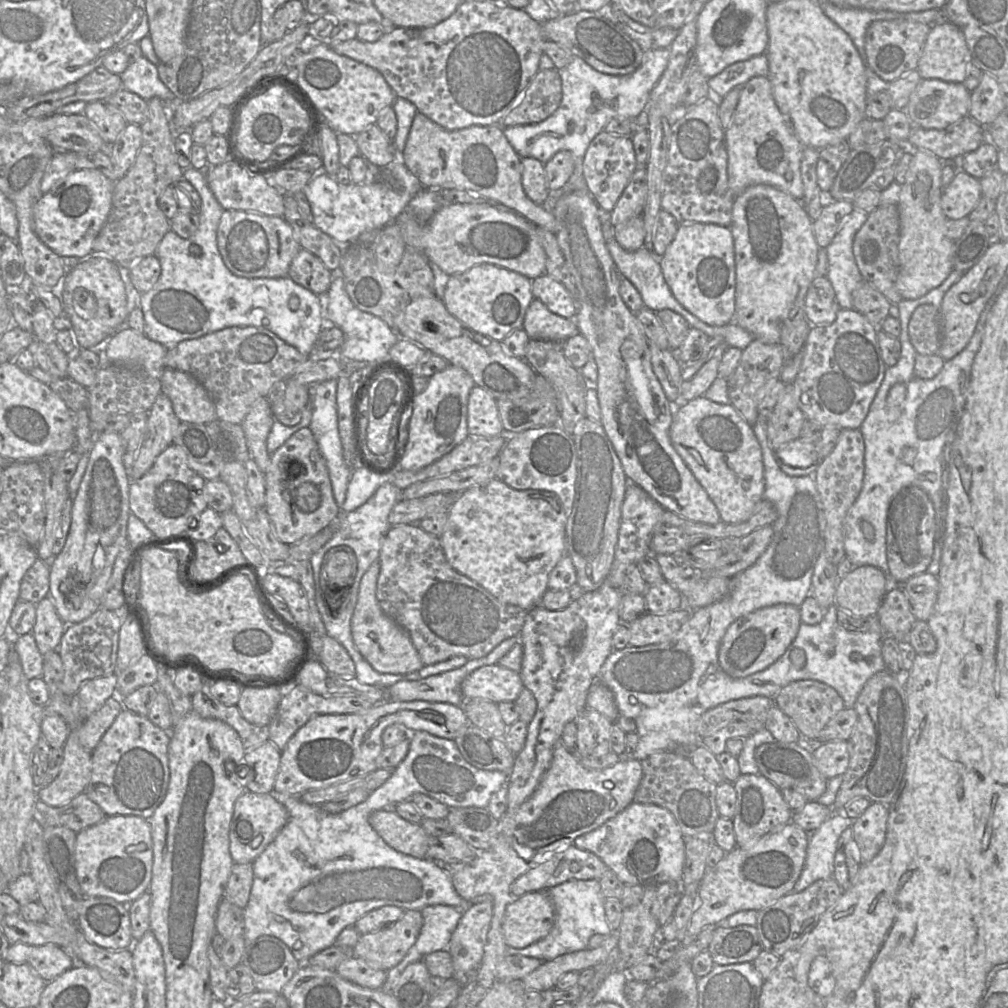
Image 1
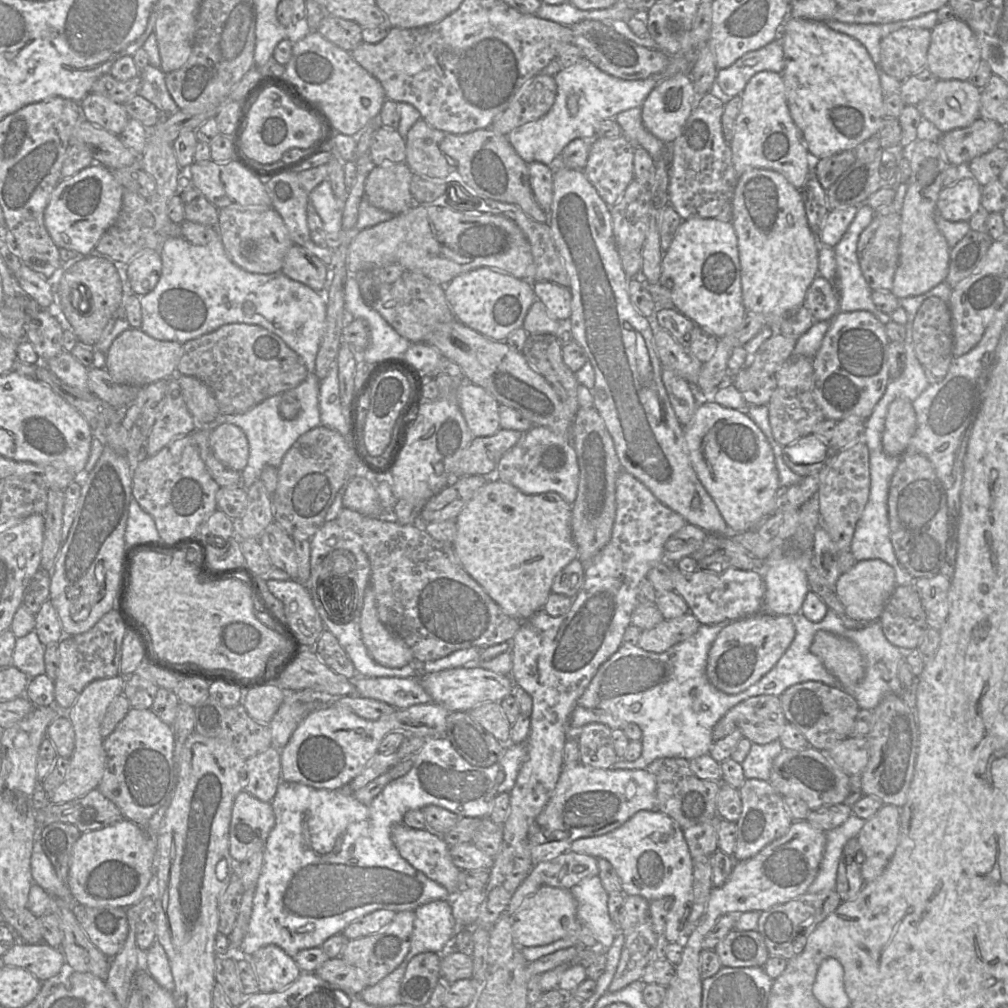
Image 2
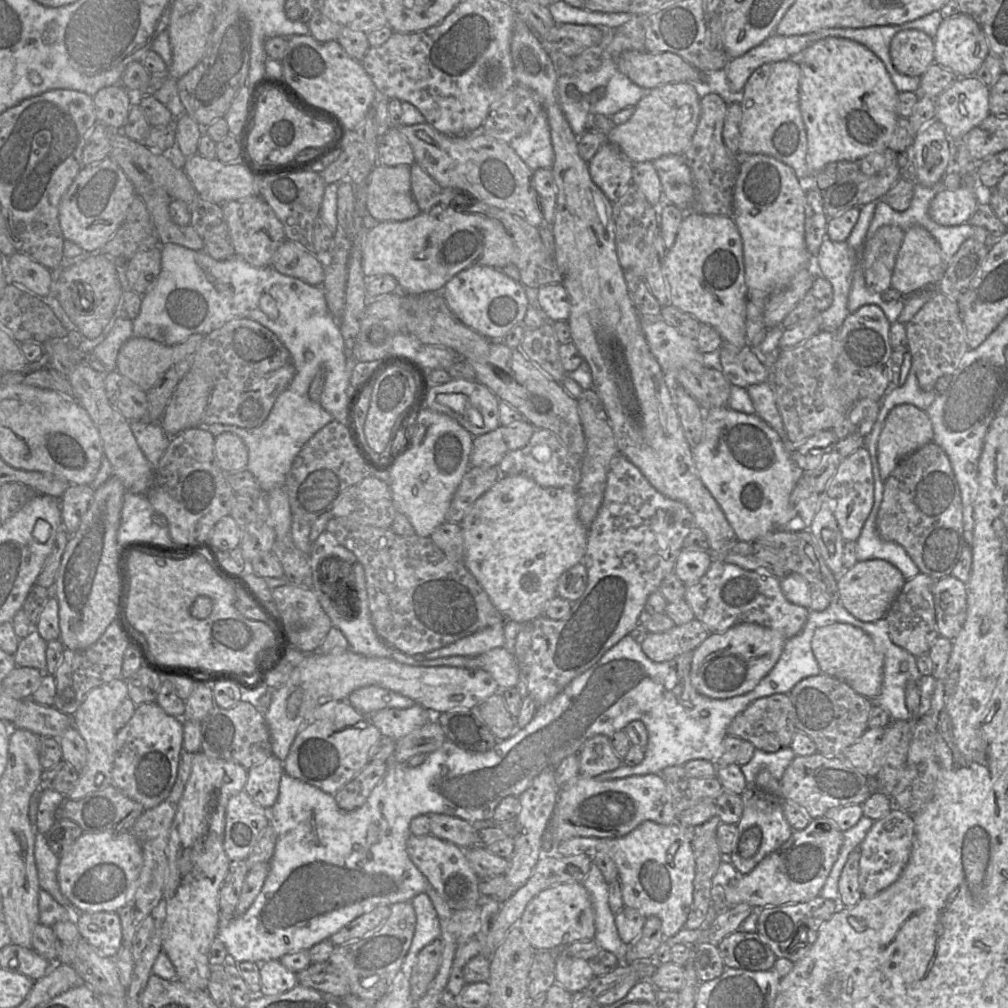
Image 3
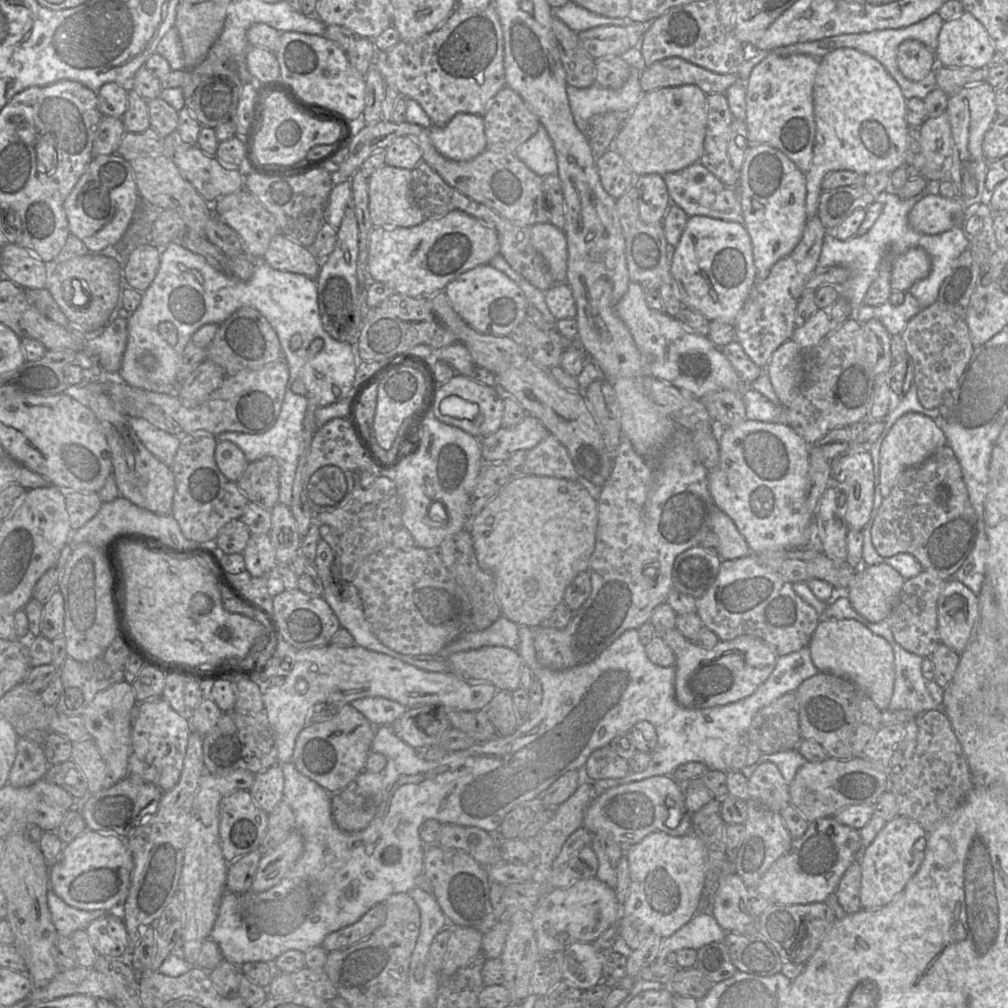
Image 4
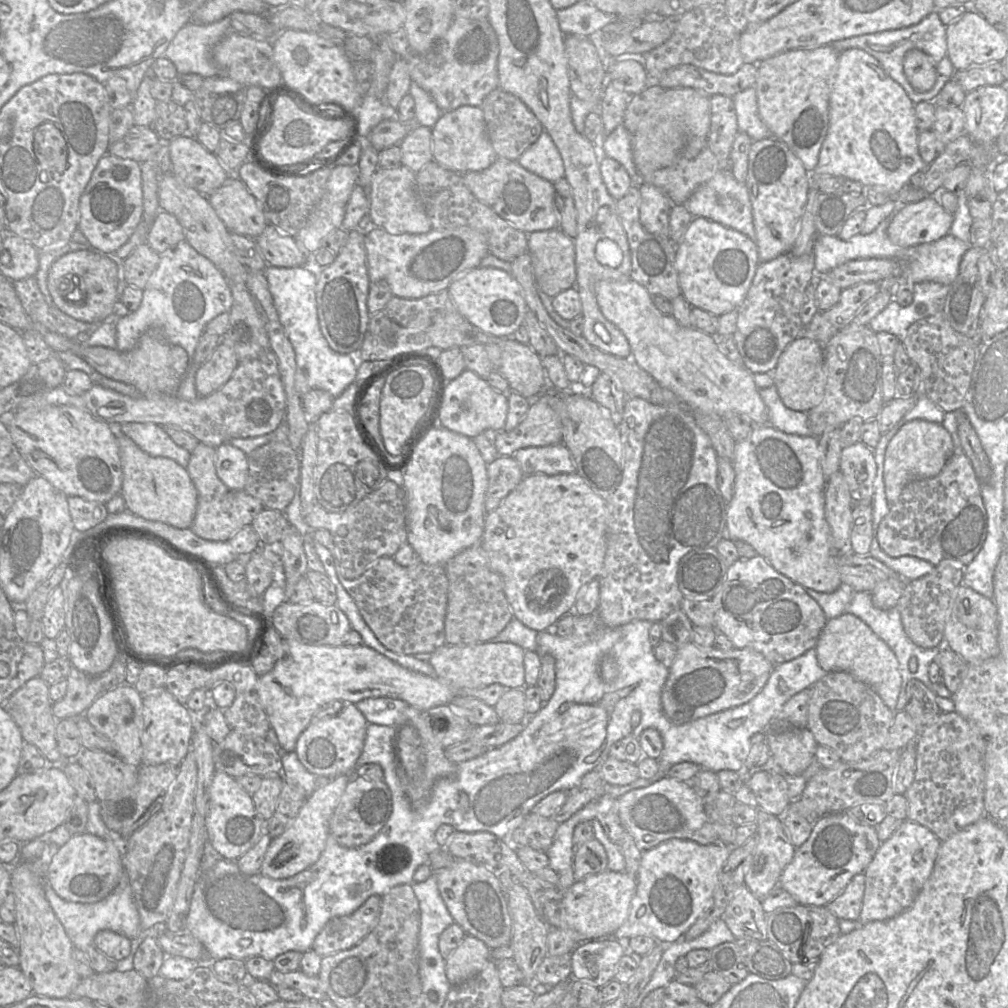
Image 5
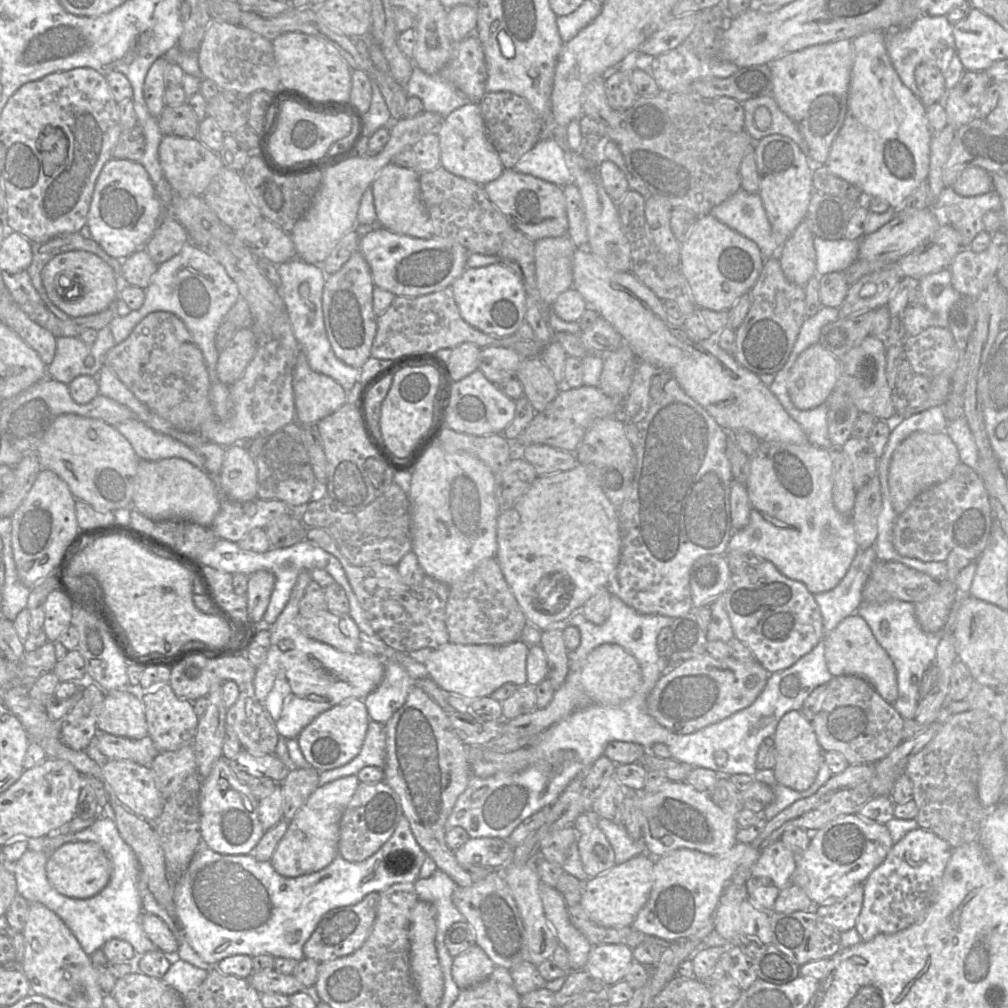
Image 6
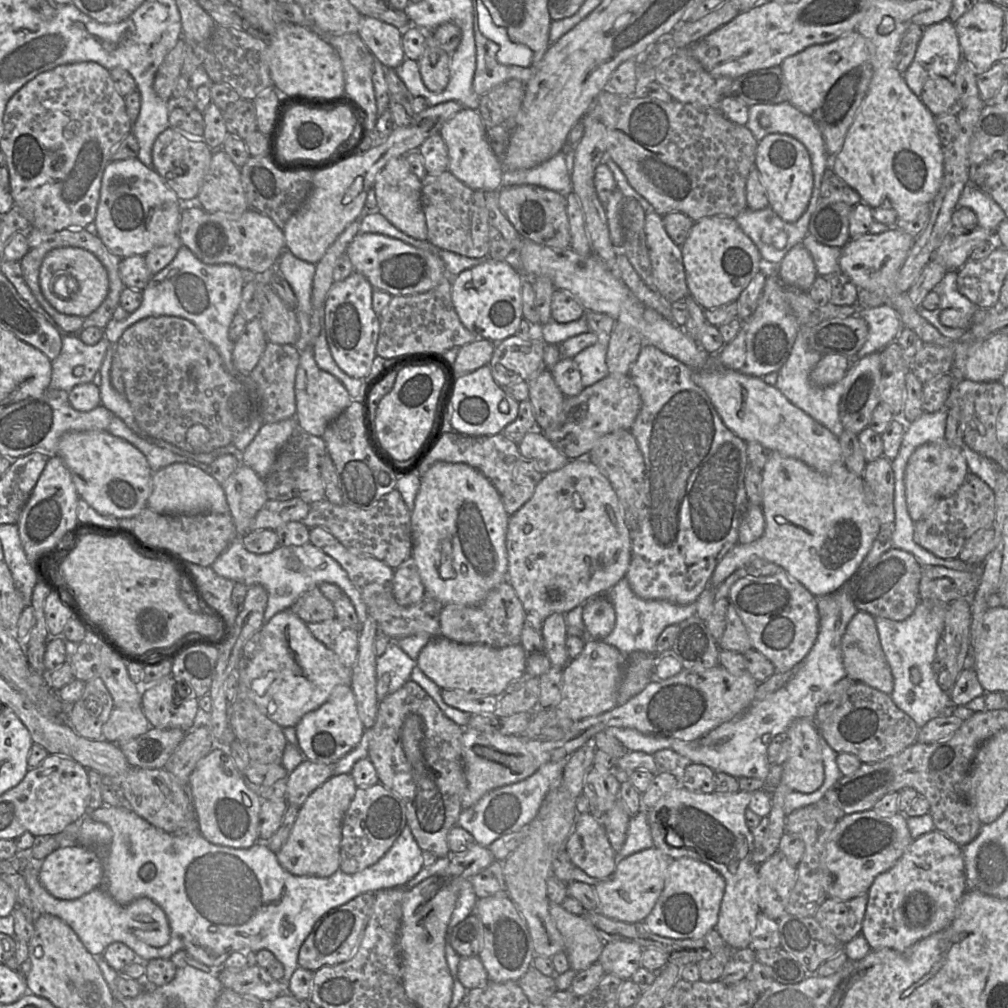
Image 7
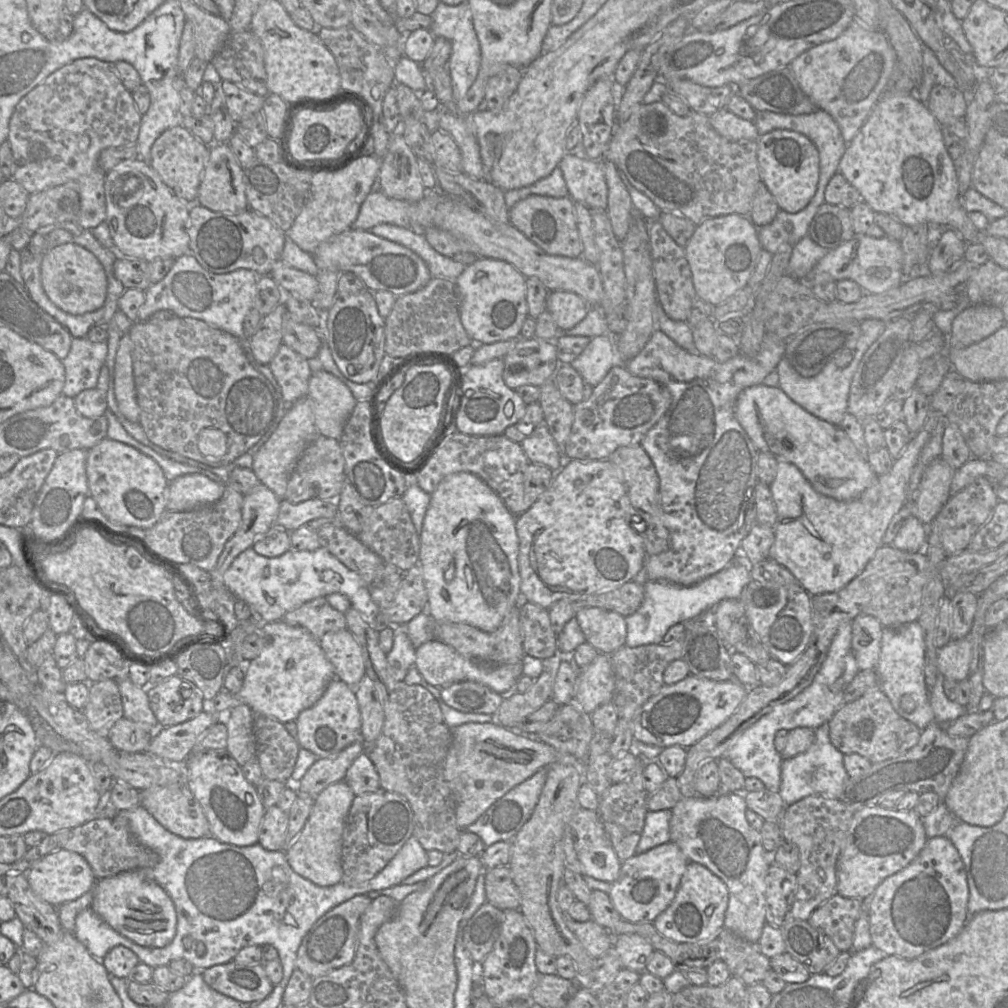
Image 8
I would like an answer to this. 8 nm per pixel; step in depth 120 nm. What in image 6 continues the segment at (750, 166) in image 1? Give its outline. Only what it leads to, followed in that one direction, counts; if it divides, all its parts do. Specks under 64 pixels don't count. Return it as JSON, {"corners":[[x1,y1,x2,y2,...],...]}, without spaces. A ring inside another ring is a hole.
{"corners":[[842,39,788,53,767,64,772,75,772,97,781,111,798,127,808,146,808,157,813,166,825,165,831,144,843,125,847,111,848,90,853,61,852,40]]}

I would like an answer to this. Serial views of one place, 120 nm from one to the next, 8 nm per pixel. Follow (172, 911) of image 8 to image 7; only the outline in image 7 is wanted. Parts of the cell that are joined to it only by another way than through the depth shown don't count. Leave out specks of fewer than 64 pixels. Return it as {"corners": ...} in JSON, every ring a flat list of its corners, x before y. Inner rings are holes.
{"corners":[[140,897,123,906,126,925,141,941,153,947,165,946,171,938,171,929,163,909,153,900]]}

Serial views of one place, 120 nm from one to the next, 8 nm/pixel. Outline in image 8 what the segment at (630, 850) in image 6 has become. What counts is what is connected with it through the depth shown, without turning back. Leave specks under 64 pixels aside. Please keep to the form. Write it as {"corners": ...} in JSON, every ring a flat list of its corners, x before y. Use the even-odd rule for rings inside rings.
{"corners":[[648,810,636,854,644,853,656,846,670,842,669,823,671,816,671,810]]}

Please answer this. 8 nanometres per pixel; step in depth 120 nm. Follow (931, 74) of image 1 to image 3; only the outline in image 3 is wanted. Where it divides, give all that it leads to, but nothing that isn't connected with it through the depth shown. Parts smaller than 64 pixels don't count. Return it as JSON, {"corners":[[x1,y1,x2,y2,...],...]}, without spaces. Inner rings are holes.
{"corners":[[962,13,943,19,933,42,934,63,949,69,958,78,973,76,990,53,987,38,981,27,970,16]]}

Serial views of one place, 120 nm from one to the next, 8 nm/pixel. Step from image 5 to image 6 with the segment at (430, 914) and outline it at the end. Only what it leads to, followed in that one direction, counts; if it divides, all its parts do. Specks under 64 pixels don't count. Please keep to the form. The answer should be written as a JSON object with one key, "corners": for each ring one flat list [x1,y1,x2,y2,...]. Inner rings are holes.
{"corners":[[437,869,428,878,418,878,414,889,419,900,430,903,436,911,435,947,439,959,445,966,444,947,447,929,455,922,465,921,452,901,452,894,458,885,443,871]]}

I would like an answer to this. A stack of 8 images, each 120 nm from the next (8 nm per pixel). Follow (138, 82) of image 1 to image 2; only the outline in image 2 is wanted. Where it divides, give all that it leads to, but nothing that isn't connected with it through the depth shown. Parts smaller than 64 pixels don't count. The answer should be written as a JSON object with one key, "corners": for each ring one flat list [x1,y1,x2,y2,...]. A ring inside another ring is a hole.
{"corners":[[150,64,139,73,141,87,138,95,151,102,161,113,161,118,168,117,179,110,166,87,165,75,160,68]]}

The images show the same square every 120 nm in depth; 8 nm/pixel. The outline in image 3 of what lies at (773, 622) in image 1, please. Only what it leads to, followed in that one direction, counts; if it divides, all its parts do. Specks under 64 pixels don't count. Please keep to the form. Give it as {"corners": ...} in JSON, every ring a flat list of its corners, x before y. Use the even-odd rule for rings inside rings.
{"corners":[[742,623,710,636,693,651,691,683,700,694,727,699,752,691,774,668,787,639,778,631,753,623]]}

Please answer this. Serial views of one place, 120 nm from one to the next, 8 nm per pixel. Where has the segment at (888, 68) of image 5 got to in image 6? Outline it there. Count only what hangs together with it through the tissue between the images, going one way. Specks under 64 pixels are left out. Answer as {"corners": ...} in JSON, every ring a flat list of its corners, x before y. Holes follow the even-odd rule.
{"corners":[[921,15,913,24,905,29,886,31,886,49,891,63,902,83,919,98,914,71,921,63,933,65,944,73,956,54,955,41,952,31,953,25,945,16]]}

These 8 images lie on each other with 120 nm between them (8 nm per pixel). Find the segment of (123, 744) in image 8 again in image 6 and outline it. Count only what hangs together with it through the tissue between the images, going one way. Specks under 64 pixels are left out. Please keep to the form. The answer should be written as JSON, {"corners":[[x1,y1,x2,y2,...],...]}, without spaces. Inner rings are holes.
{"corners":[[119,689,106,693,97,720,100,732,130,739,148,735,145,706,137,689]]}

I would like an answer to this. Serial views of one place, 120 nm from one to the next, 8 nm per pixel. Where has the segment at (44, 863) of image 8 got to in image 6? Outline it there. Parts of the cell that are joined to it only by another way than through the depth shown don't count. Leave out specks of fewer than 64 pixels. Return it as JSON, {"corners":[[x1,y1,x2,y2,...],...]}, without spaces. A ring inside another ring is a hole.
{"corners":[[69,842,47,854,47,878,53,888,62,895,76,899,90,898,102,891,110,881,110,860,103,848,95,842]]}

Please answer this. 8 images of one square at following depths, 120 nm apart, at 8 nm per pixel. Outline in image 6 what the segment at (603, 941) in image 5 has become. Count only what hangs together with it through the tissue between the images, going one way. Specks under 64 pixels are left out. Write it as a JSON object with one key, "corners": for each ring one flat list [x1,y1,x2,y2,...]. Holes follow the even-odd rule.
{"corners":[[600,944,592,946,584,968,592,978,613,985,624,980,633,960,633,949,626,945]]}

